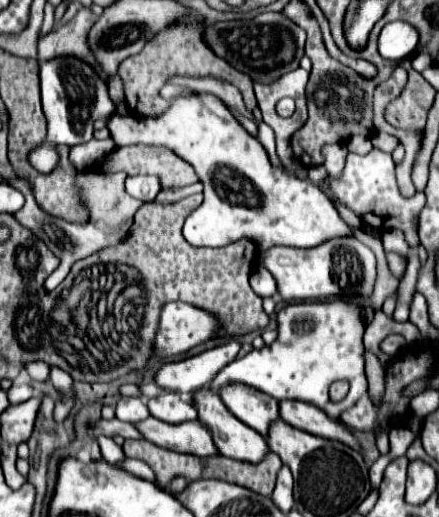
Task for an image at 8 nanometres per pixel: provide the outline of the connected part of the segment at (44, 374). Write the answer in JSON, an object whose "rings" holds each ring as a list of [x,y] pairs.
{"rings":[[[29,362],[25,364],[27,368],[27,374],[33,378],[33,380],[39,380],[39,382],[49,382],[49,366],[45,362]]]}

